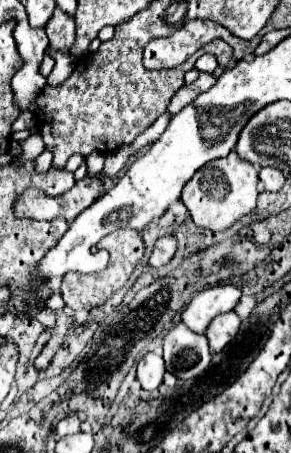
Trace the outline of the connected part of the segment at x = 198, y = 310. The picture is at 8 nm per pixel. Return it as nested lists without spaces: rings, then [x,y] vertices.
[[[216,285],[204,289],[188,303],[186,311],[182,313],[182,323],[194,333],[204,333],[210,321],[220,313],[232,311],[240,297],[242,293],[234,285]]]

